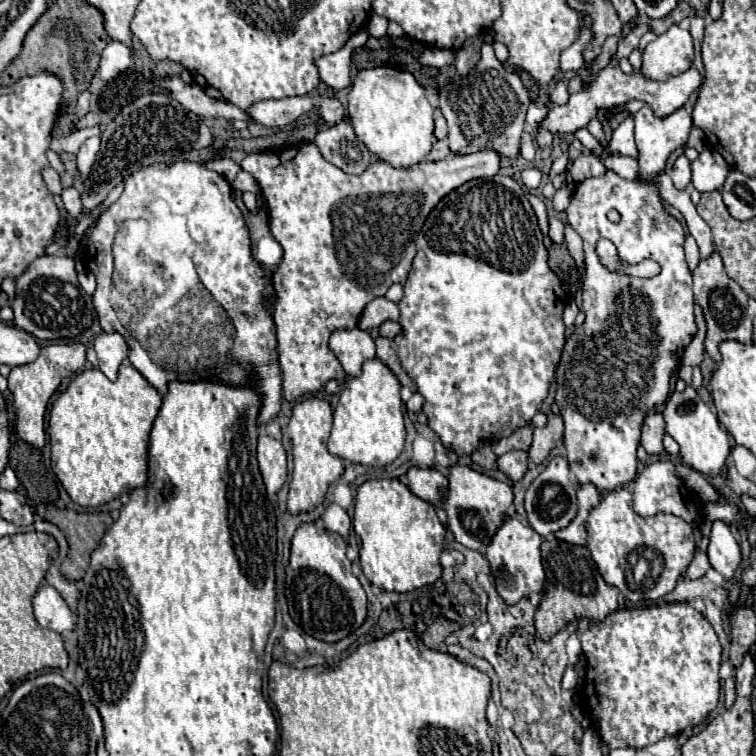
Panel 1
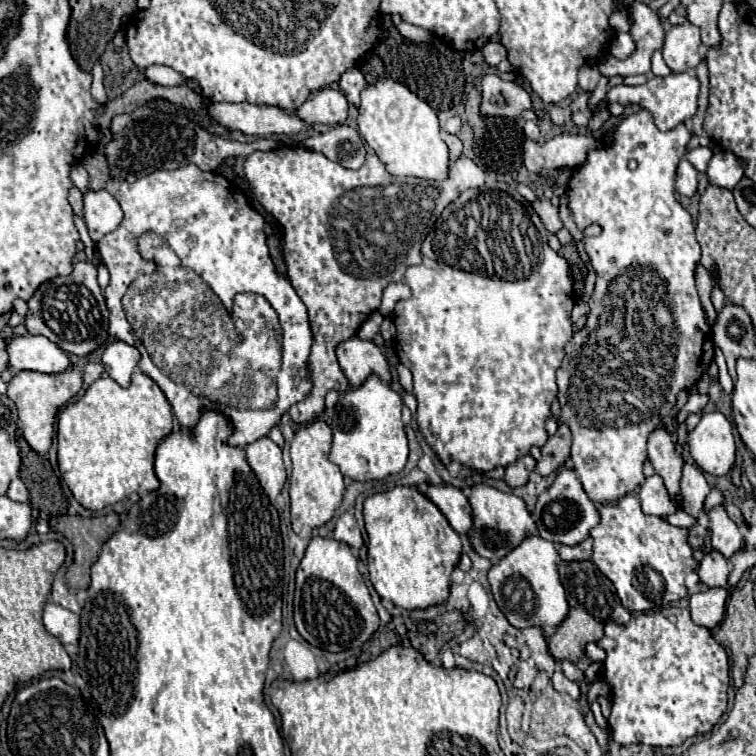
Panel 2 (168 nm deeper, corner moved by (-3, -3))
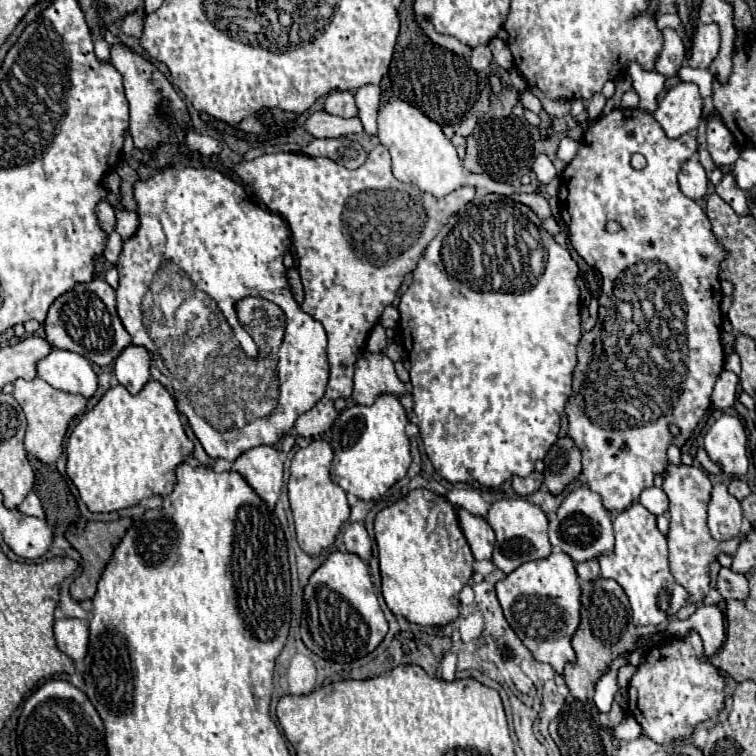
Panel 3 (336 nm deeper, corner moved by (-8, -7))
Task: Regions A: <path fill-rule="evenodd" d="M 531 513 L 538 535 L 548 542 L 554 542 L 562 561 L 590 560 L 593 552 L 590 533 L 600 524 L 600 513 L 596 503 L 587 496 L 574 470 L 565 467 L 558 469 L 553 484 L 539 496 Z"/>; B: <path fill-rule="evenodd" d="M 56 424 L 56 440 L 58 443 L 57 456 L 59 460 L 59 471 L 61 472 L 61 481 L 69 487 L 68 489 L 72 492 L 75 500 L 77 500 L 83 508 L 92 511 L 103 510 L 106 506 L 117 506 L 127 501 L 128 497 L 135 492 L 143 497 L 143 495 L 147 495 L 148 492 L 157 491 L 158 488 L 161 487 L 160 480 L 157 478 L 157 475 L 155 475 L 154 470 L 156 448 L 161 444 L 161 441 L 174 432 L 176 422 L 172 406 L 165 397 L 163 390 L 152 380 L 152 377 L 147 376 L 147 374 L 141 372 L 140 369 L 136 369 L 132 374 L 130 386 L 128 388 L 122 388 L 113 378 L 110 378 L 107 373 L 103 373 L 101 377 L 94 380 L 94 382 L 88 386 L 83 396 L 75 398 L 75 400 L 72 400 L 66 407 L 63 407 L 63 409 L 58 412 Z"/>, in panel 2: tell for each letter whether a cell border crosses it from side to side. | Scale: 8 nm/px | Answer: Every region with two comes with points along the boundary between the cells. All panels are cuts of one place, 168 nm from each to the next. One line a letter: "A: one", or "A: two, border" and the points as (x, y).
A: two, border (589, 537), (575, 546), (556, 545)
B: one

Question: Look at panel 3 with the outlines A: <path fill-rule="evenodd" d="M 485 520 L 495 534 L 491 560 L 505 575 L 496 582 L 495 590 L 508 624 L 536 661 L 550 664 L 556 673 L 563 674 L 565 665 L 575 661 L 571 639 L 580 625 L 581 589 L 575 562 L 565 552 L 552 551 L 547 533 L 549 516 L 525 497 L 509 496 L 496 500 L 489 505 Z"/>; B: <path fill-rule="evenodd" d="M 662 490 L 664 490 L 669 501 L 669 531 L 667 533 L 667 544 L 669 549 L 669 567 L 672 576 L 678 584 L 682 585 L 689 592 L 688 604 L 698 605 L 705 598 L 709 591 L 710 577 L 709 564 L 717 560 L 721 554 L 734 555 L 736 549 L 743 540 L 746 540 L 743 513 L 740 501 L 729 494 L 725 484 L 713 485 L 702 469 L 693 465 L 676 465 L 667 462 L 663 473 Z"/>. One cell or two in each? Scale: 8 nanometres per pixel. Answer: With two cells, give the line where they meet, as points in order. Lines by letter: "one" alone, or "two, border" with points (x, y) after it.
A: two, border (551, 550), (548, 555), (525, 561), (505, 575)
B: two, border (713, 485), (706, 507), (706, 526), (709, 534), (717, 540), (726, 540), (743, 532)

